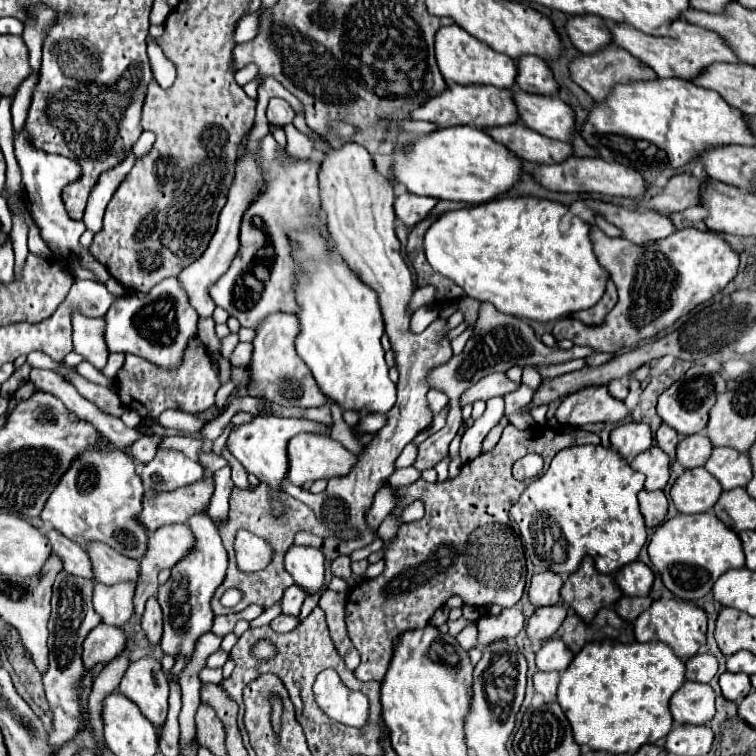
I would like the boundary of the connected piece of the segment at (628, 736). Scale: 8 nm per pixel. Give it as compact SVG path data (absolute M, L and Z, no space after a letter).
M602 640L602 642L588 642L576 656L574 660L570 662L568 670L562 672L560 676L560 684L558 684L558 704L562 706L570 726L572 726L572 732L574 732L574 740L578 744L586 744L590 746L592 750L602 750L602 752L610 752L610 754L634 754L640 746L644 744L650 744L650 742L658 742L662 740L670 730L672 730L672 714L668 710L668 700L672 698L672 694L684 684L684 662L670 650L670 646L666 646L664 642L646 642L646 644L640 644L640 642L632 642L632 644L622 644L622 642L610 642L610 640Z

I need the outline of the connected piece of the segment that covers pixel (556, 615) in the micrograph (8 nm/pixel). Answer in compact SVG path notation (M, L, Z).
M562 604L536 608L526 626L528 638L534 642L552 638L556 634L556 630L560 628L560 624L564 622L564 618L566 618L566 608Z

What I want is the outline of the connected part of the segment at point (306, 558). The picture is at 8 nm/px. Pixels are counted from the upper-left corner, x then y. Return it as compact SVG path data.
M292 546L284 556L286 570L292 574L294 582L312 594L322 594L324 586L324 556L320 550L306 546Z

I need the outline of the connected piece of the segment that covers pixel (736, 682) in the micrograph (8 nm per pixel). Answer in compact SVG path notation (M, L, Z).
M724 672L724 674L720 674L720 688L722 688L722 696L724 696L726 700L740 702L746 694L752 692L750 676Z

